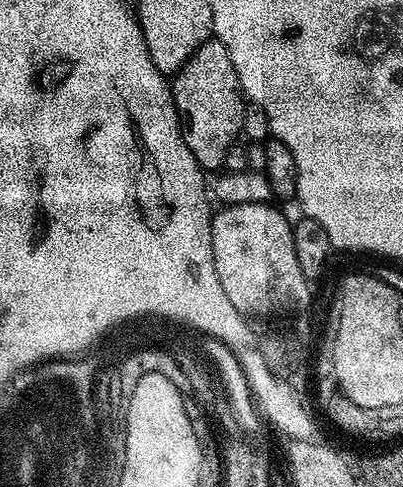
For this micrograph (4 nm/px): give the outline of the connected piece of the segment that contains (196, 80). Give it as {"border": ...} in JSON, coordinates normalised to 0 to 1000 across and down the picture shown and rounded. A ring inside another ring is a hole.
{"border":[[[516,78],[479,115],[447,144],[434,146],[422,162],[424,195],[434,207],[434,220],[444,232],[444,261],[454,273],[459,296],[469,296],[469,312],[489,329],[489,337],[509,353],[543,353],[553,349],[553,331],[573,300],[596,290],[603,275],[603,236],[608,232],[608,195],[598,172],[588,164],[588,140],[578,140],[578,123],[568,123],[568,107],[558,90],[548,90],[541,78]]]}

